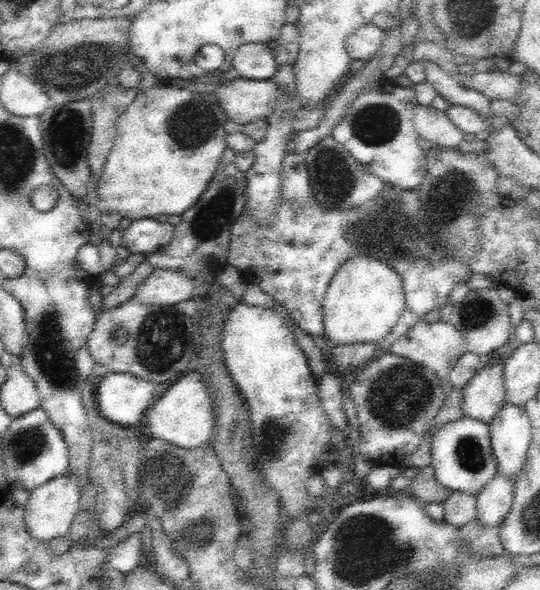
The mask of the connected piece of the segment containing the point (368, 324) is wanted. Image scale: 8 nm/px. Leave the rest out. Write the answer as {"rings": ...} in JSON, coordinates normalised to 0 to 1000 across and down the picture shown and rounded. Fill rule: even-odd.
{"rings":[[[685,434],[648,441],[622,461],[598,508],[600,573],[624,585],[704,580],[752,525],[744,473],[730,456]]]}

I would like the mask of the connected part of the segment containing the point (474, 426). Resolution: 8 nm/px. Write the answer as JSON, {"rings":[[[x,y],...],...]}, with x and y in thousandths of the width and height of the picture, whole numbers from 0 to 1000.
{"rings":[[[857,705],[815,722],[798,741],[798,790],[804,792],[806,812],[822,827],[883,841],[922,803],[904,719]]]}

